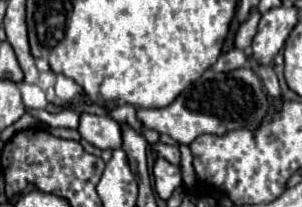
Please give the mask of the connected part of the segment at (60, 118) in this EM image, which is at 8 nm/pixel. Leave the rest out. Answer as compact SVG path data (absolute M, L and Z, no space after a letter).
M29 110L29 114L49 126L61 126L61 128L77 128L79 126L79 114L73 110L61 110L57 114L51 114L47 110Z

